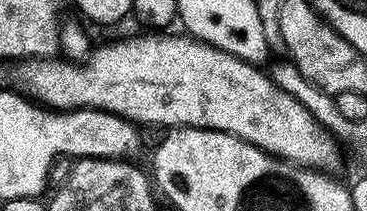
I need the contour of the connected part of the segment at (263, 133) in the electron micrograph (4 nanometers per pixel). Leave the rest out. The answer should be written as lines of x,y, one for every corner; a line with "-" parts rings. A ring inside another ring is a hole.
141,32
138,38
121,38
118,42
109,42
106,46
98,45
90,55
88,60
83,63
75,63
66,60
61,56
51,58
27,58
16,63
17,78
26,86
26,91
31,90
33,95
40,103
46,107
54,108
59,112
67,110
106,110
112,114
118,114
121,118
126,118
128,122
142,124
146,122
149,126
165,126
164,128
176,128
178,126
194,126
204,130
218,130
239,136
251,144
255,144
260,150
265,150
268,154
274,154
276,158
284,158
286,162
292,162
294,166
307,166
311,170
322,172
337,172
341,166
341,150
337,147
337,142
317,123
317,118
296,98
293,94
288,94
281,86
276,86
267,75
264,74
260,65
253,65
244,62
242,59
229,55
227,52
212,46
209,43
201,42
199,39
186,36
184,33
169,34
173,32

